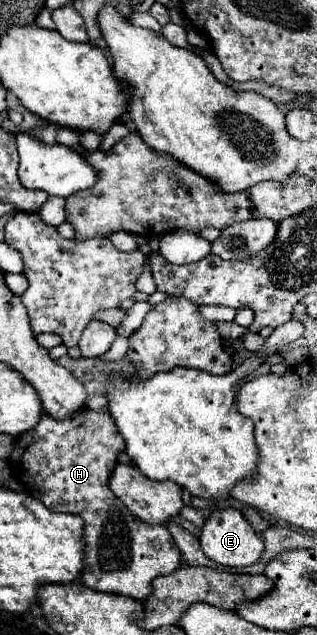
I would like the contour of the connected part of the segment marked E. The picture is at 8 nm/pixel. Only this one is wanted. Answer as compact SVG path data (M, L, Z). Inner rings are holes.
M226 508L226 510L216 510L206 524L202 526L202 536L200 536L200 544L202 544L202 552L228 568L246 568L252 566L260 560L262 552L264 552L264 540L260 534L256 534L252 530L252 526L242 518L242 514L236 508Z

